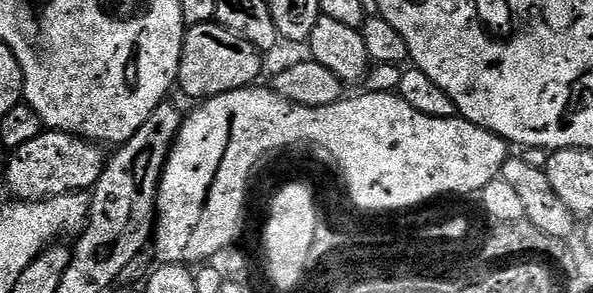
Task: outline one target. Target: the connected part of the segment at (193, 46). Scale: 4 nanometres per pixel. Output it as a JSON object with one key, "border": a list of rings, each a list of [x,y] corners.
{"border":[[[216,22],[186,29],[177,86],[184,94],[204,100],[223,92],[241,90],[262,77],[263,56],[253,45]]]}

